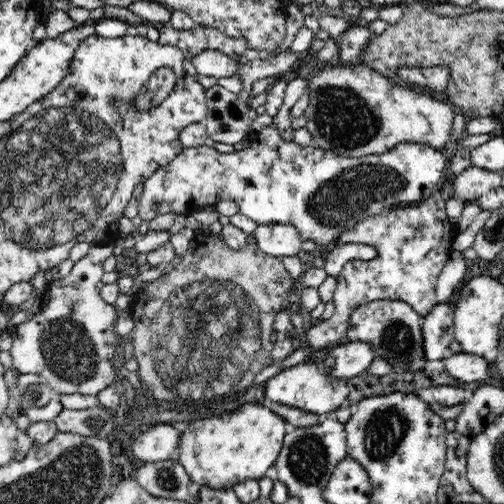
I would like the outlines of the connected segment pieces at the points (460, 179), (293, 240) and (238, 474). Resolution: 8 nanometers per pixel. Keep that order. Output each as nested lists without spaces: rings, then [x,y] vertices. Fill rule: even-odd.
[[[471,164],[453,178],[451,195],[464,202],[473,202],[478,196],[498,188],[501,178],[499,171],[490,171]]]
[[[288,224],[260,225],[253,235],[259,249],[272,258],[296,256],[302,246],[298,230]]]
[[[244,404],[244,406],[240,406],[240,409],[226,411],[218,418],[211,417],[191,422],[188,428],[182,432],[177,460],[196,484],[207,485],[215,490],[231,489],[236,484],[249,479],[258,481],[263,478],[268,468],[274,467],[289,429],[290,427],[280,417],[280,414],[263,404]]]

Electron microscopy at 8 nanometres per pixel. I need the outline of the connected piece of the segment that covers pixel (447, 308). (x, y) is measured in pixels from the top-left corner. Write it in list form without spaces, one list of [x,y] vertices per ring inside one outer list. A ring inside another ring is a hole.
[[[449,301],[438,303],[425,317],[422,325],[424,361],[444,359],[444,350],[455,339],[452,306]]]

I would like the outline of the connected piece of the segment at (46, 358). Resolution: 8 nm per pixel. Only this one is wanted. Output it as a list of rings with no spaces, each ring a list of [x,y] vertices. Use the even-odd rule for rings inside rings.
[[[114,242],[105,245],[92,244],[87,255],[73,267],[66,277],[54,279],[48,288],[48,295],[43,294],[43,303],[40,312],[28,321],[14,328],[12,332],[12,344],[9,352],[13,360],[13,368],[21,374],[37,374],[45,379],[55,394],[85,394],[94,395],[106,386],[112,385],[118,375],[118,369],[114,366],[116,346],[121,342],[114,329],[120,312],[114,304],[109,304],[102,299],[100,290],[104,270],[102,264],[112,254]]]

